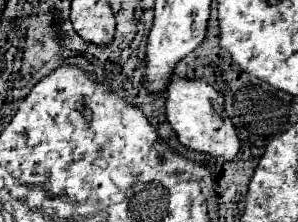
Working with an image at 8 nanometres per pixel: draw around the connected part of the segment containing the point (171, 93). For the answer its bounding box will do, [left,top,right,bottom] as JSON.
[166,78,240,162]

